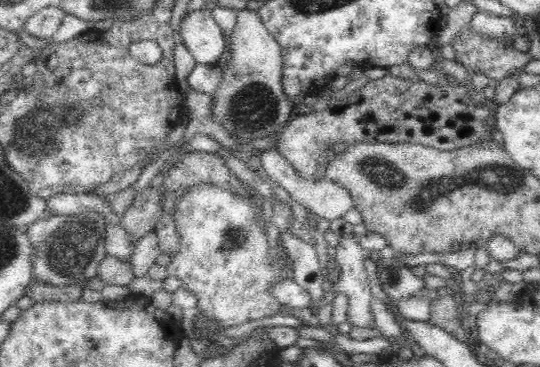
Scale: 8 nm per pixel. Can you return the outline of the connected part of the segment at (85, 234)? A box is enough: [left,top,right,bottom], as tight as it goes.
[25,210,109,287]

